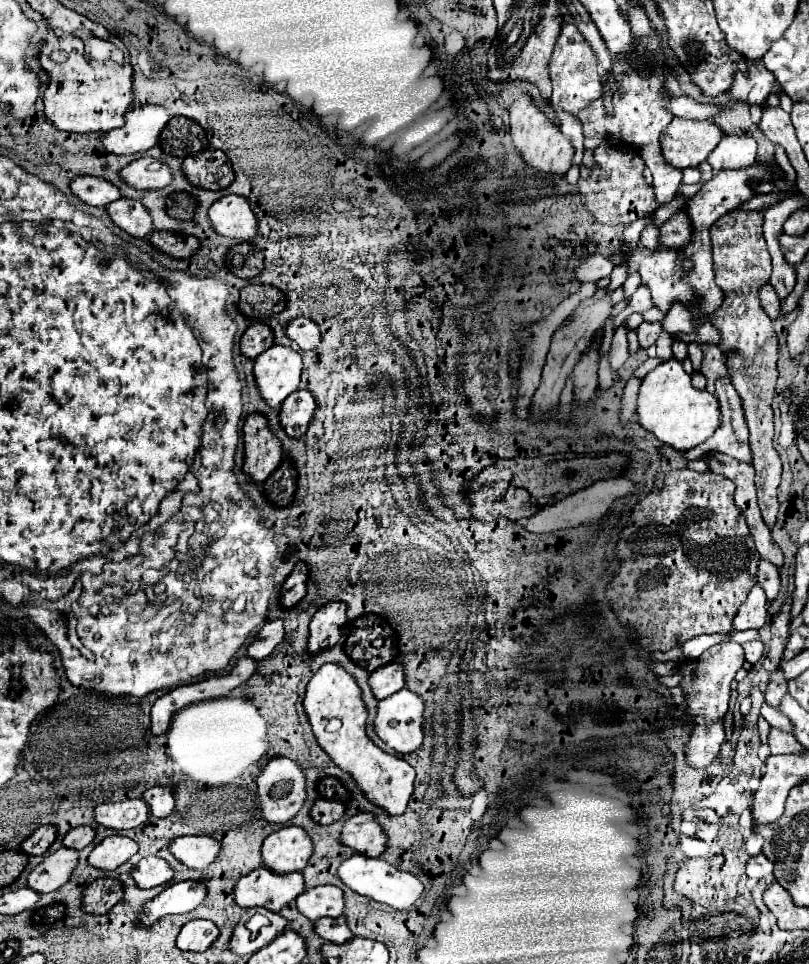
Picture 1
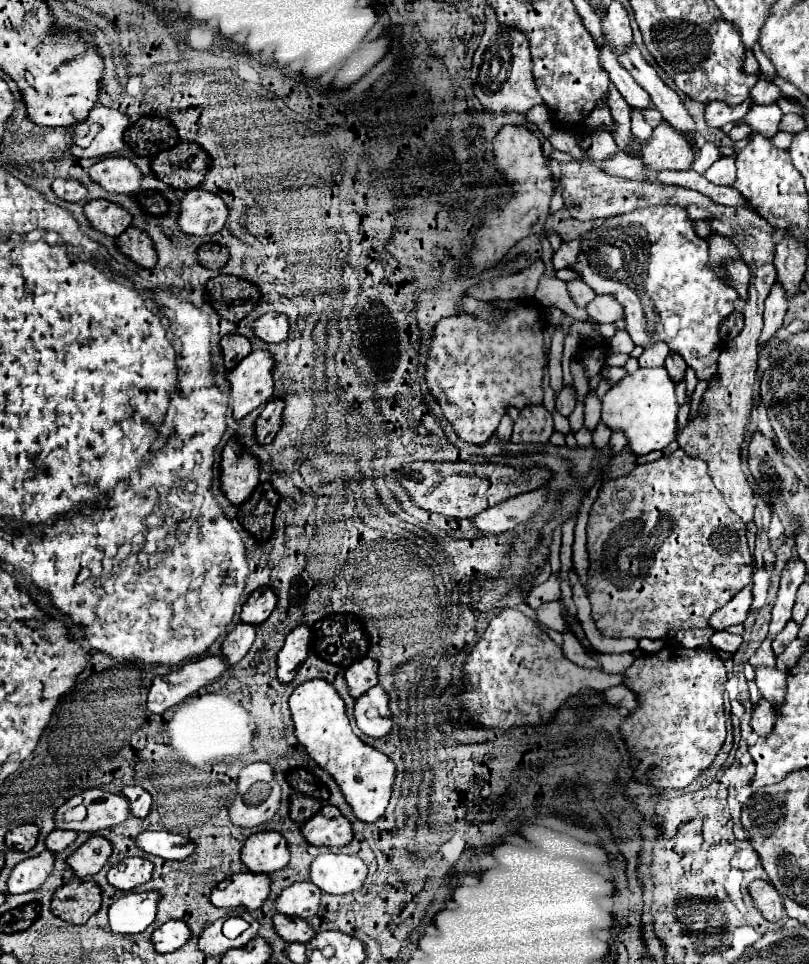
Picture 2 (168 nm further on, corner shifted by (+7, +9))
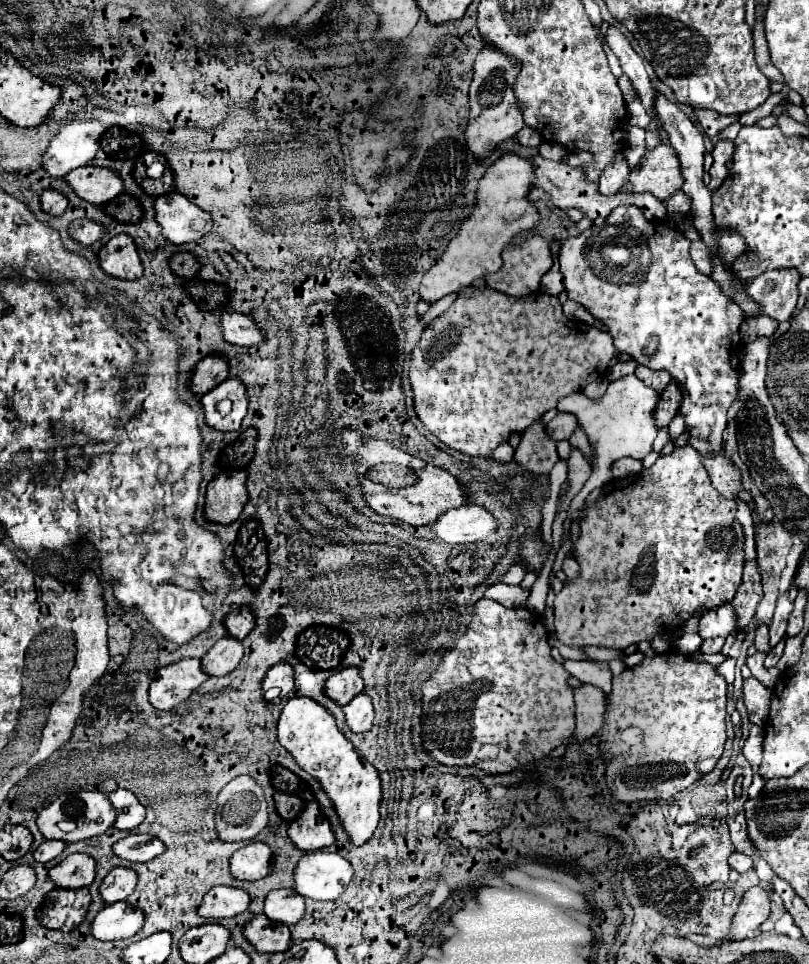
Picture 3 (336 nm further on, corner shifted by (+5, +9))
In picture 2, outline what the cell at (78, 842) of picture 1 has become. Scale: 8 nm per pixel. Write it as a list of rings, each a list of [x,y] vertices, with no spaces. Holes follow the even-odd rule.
[[[54,829],[54,831],[46,837],[44,845],[46,845],[48,851],[52,851],[52,853],[60,853],[60,851],[64,851],[64,849],[74,841],[74,839],[76,839],[76,833],[74,833],[74,831]]]

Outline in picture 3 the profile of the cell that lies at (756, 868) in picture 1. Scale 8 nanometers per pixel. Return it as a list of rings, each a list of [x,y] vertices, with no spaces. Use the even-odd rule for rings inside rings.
[[[734,851],[732,855],[730,855],[730,867],[732,869],[736,869],[738,873],[744,873],[744,871],[748,871],[748,869],[752,869],[752,857],[748,857],[746,853],[738,853],[738,851]]]

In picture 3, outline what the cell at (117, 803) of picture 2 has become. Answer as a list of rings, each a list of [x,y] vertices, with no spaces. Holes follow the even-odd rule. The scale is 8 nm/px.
[[[80,791],[80,793],[66,793],[66,795],[60,795],[52,805],[48,805],[36,819],[38,823],[38,829],[40,833],[44,835],[44,839],[62,839],[66,843],[74,843],[74,841],[82,841],[82,839],[90,839],[90,837],[96,837],[96,835],[102,835],[104,831],[108,831],[116,821],[116,809],[112,807],[110,799],[104,795],[104,793],[98,793],[98,791]],[[86,817],[88,823],[80,825],[76,831],[72,833],[64,833],[58,829],[58,821],[60,819],[74,819],[80,823],[80,819]]]

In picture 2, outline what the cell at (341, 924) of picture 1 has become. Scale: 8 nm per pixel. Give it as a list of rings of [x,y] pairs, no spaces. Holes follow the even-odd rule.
[[[280,913],[272,915],[272,925],[274,925],[274,931],[286,943],[306,943],[316,935],[314,929],[304,919],[292,919],[292,917],[280,915]]]

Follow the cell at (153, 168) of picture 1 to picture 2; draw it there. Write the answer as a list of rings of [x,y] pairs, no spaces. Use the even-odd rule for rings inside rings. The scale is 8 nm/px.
[[[106,157],[88,169],[94,183],[108,193],[134,193],[140,187],[138,167],[124,157]]]

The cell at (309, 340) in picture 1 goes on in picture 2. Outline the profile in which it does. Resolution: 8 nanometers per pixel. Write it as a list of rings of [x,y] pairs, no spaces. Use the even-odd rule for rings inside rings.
[[[264,313],[250,323],[254,337],[266,343],[280,343],[288,337],[288,317],[282,313]]]

